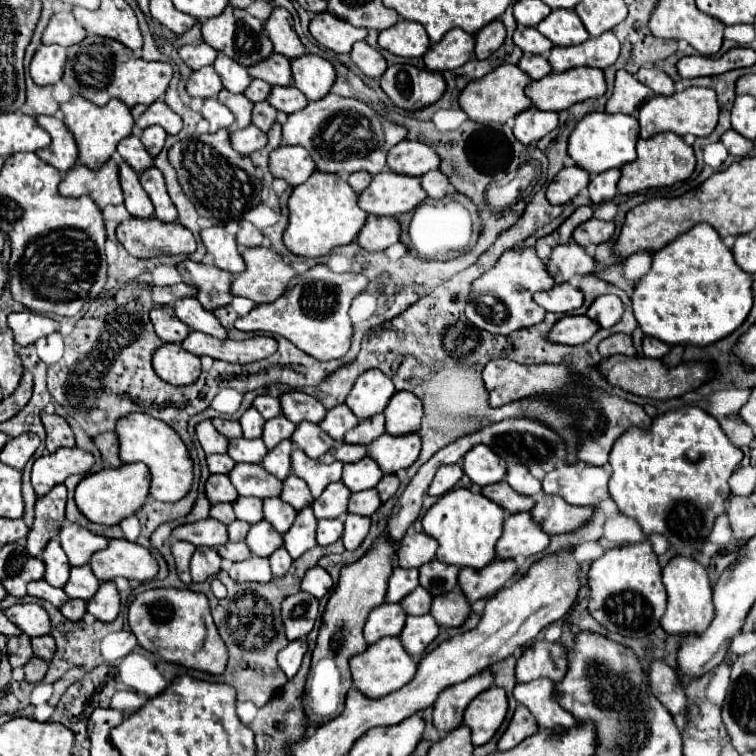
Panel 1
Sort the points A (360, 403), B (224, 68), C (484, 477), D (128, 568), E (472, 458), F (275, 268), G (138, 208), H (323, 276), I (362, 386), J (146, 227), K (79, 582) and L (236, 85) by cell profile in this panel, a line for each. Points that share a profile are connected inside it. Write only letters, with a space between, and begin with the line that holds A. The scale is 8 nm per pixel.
A I
B L
C E
D
F
G
H
J
K

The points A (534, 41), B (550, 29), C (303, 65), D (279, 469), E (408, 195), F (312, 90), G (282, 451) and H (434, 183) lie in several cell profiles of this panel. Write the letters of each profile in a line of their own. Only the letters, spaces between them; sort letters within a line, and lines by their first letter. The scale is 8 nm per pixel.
A
B
C F
D G
E
H

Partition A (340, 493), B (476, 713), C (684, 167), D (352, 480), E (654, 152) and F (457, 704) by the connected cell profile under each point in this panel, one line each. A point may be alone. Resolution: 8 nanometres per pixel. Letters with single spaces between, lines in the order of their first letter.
A
B
C E
D
F

